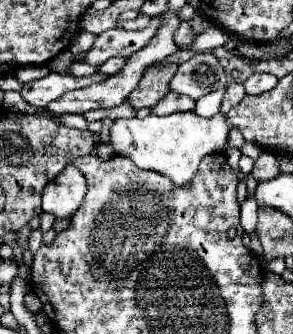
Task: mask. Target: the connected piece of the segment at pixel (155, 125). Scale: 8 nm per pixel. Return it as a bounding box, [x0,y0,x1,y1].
[110,111,230,185]

